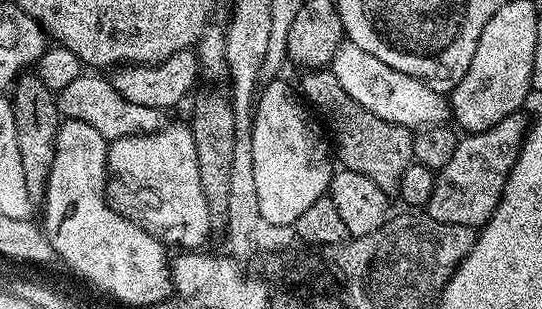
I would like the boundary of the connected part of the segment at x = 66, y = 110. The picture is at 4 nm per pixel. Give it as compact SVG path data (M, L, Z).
M83 73L72 81L67 89L57 94L58 111L63 118L84 121L107 139L107 142L123 139L129 135L147 135L164 126L163 112L148 105L132 105L132 101L120 97L120 93L116 92L109 78L96 75L99 74Z

